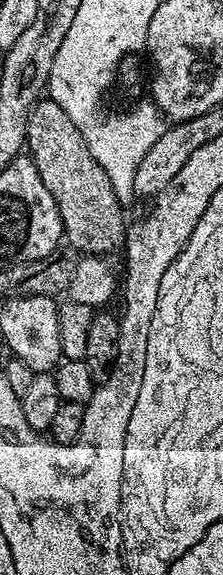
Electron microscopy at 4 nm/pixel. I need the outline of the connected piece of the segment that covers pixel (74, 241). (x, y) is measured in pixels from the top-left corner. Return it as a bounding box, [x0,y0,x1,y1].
[25,101,126,255]

